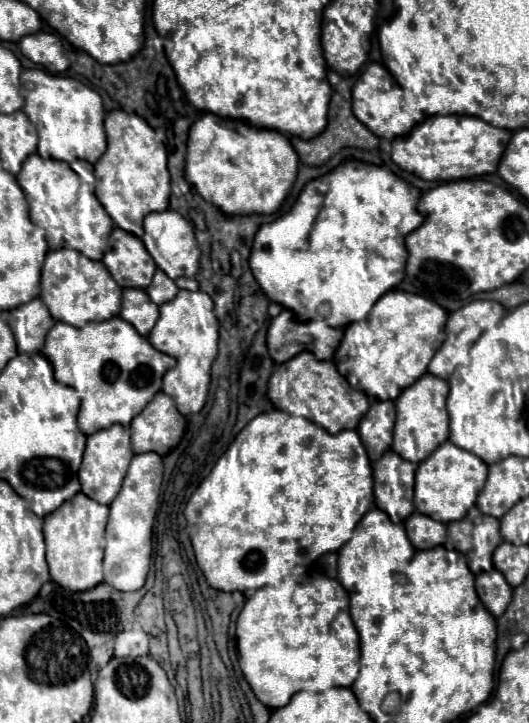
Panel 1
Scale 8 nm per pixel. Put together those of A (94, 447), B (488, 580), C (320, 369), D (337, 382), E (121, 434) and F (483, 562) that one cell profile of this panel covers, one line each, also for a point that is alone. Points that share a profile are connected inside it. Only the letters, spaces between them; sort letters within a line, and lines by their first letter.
A E
B
C D
F

